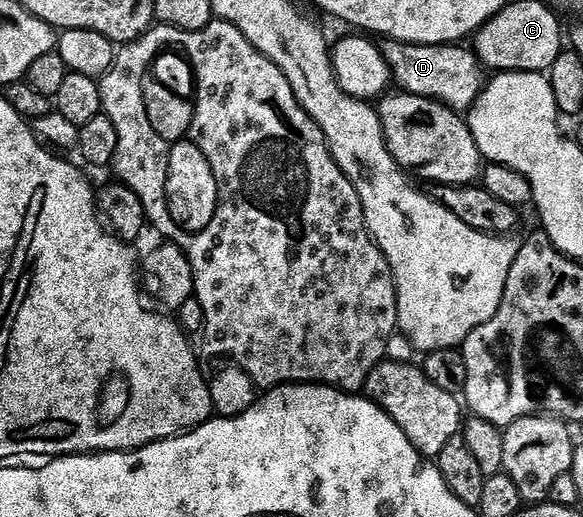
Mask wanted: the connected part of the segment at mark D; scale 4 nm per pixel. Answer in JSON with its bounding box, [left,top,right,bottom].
[381,39,485,113]

